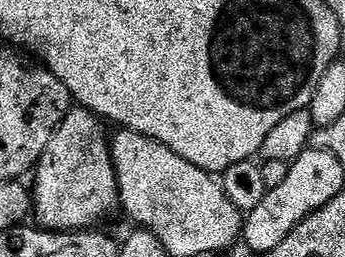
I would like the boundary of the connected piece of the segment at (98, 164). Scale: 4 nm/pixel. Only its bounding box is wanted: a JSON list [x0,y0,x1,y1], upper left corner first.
[33,110,120,230]

